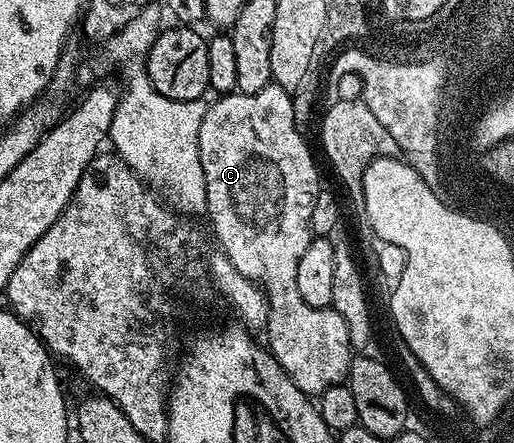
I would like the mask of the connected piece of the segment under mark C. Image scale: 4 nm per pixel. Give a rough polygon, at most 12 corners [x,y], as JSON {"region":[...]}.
{"region":[[271,84],[207,105],[206,214],[268,300],[307,396],[347,381],[348,328],[304,304],[318,166]]}

